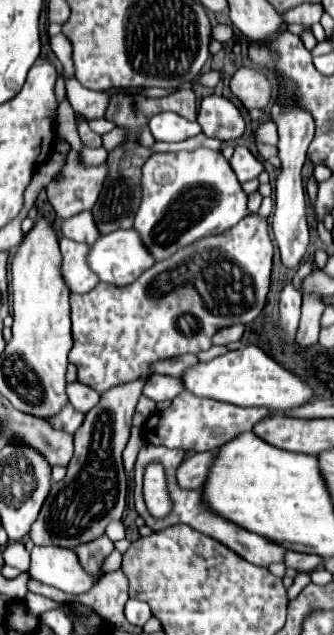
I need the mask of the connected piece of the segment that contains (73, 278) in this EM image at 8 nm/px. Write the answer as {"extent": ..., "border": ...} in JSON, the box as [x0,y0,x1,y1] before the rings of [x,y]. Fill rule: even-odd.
{"extent":[61,237,99,293],"border":[[[61,237],[61,255],[63,255],[63,277],[71,293],[89,293],[99,277],[87,267],[87,243],[75,243],[67,237]]]}

